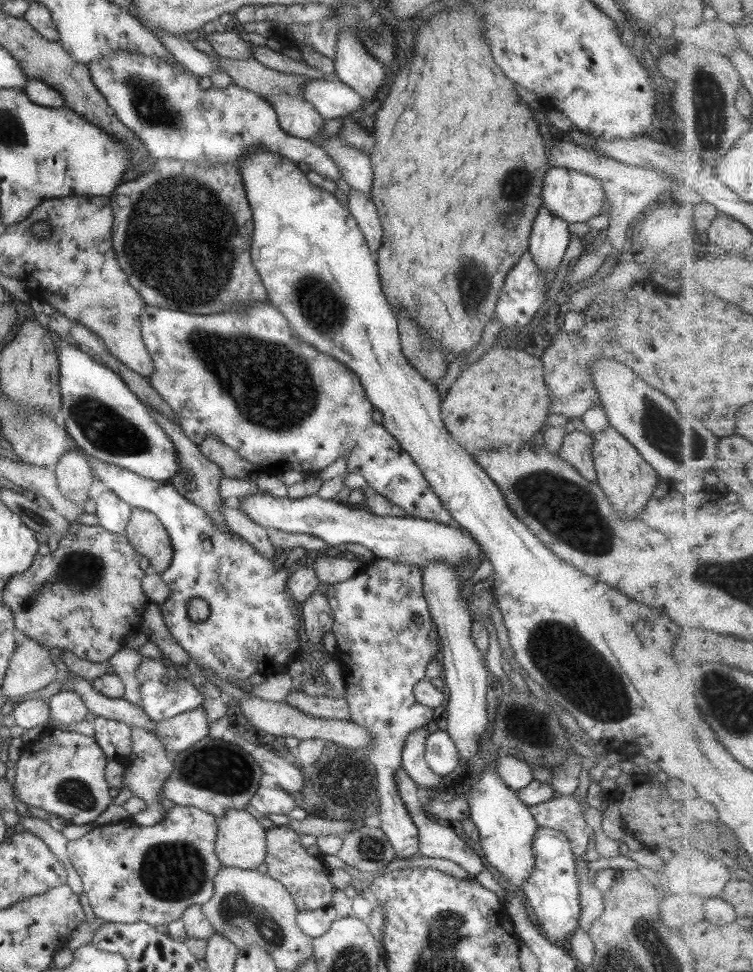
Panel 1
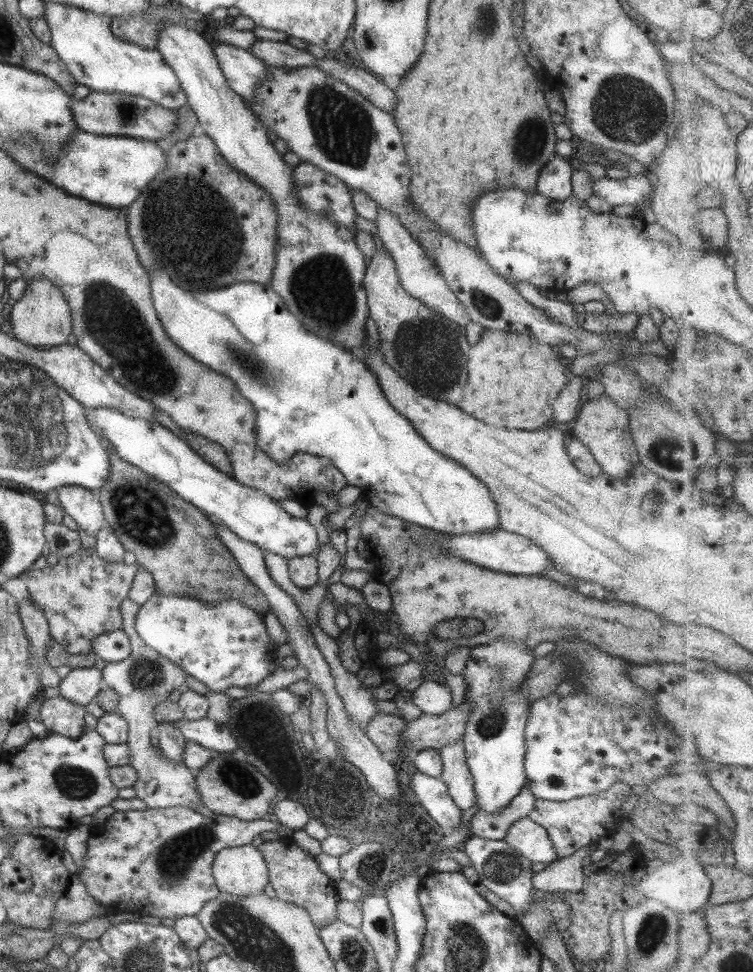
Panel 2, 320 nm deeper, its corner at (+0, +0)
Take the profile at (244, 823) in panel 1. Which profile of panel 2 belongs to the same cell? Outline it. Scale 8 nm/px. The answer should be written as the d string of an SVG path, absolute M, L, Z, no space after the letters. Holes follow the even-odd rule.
M251 843L221 850L216 854L211 867L215 888L223 894L253 896L254 894L261 894L268 883L265 861L263 861L261 853Z

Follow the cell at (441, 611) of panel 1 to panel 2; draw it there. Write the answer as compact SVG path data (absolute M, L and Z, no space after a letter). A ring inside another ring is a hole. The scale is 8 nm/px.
M455 741L439 750L442 762L442 774L440 780L447 795L455 803L459 810L469 810L476 804L473 794L472 777L465 763L463 743Z

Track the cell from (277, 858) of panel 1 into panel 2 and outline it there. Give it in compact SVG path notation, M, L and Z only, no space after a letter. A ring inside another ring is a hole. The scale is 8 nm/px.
M276 839L263 841L257 851L261 853L268 871L268 882L275 892L276 898L290 902L307 911L313 926L318 929L332 923L335 918L336 885L333 880L317 869L317 864L308 853L300 851L293 842L281 842Z

